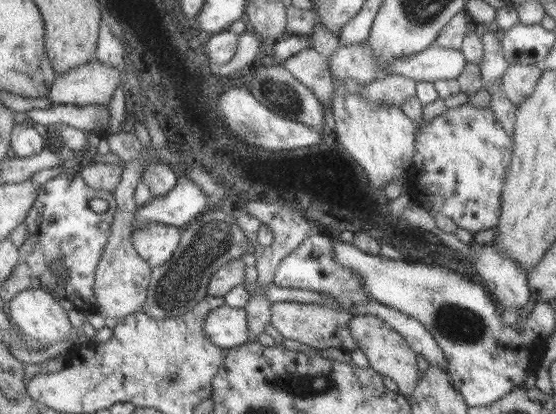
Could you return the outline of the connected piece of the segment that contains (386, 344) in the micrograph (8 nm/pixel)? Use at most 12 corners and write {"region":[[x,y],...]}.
{"region":[[375,315],[349,328],[370,368],[410,397],[422,373],[417,353]]}

